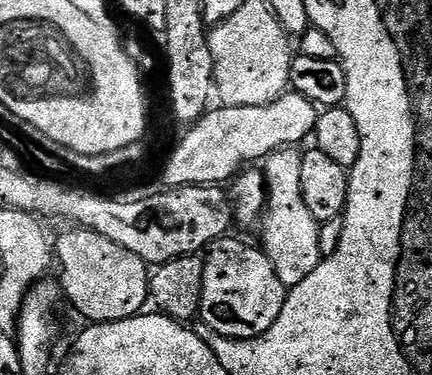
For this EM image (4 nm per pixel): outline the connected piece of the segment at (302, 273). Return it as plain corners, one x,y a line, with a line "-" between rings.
296,148
276,150
262,162
262,173
268,184
268,204
262,215
264,242
262,249
280,273
282,284
294,287
302,284
314,268
318,268
320,259
320,223
314,220
306,200
302,196
302,153

